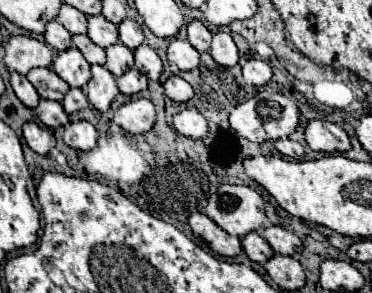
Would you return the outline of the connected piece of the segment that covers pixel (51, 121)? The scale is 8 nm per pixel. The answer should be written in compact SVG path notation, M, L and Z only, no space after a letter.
M41 99L39 105L37 105L37 109L35 109L35 113L37 113L39 119L41 119L47 127L51 127L51 129L63 127L63 125L69 123L69 117L67 117L67 113L65 113L61 101Z

